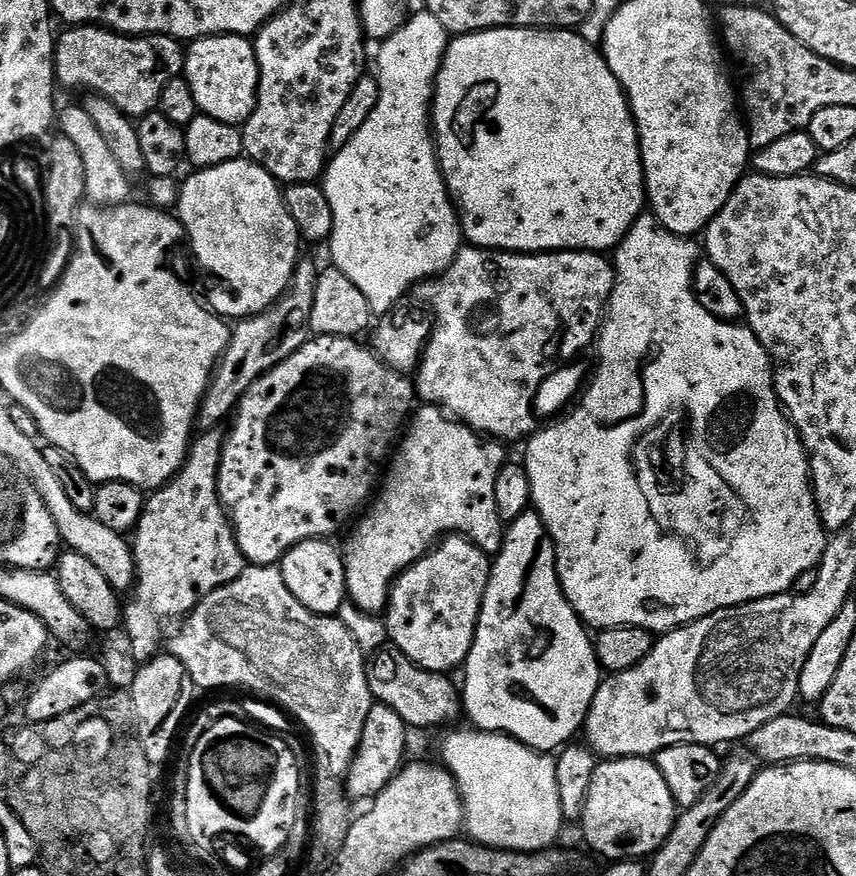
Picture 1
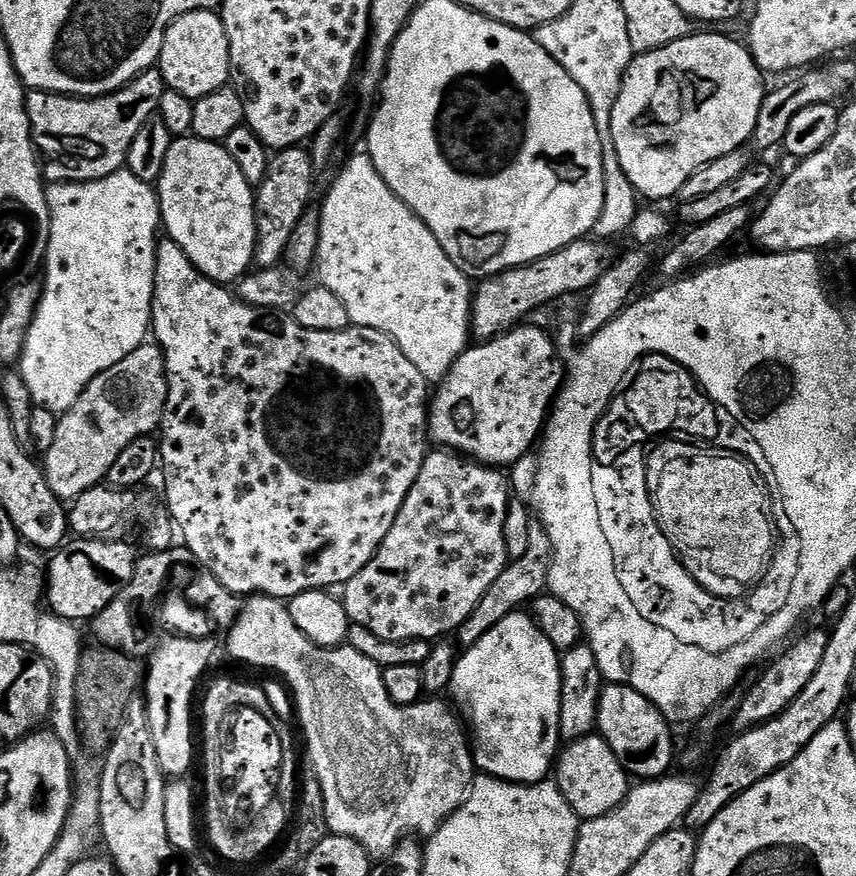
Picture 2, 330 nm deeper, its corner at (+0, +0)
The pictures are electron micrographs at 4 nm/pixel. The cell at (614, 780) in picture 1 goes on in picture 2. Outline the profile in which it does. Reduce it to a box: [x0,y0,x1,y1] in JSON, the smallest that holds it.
[554,734,630,821]

